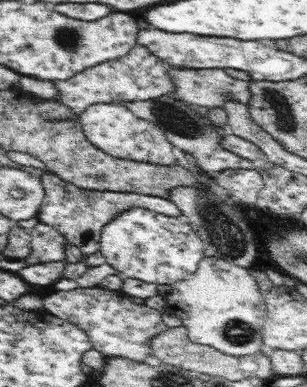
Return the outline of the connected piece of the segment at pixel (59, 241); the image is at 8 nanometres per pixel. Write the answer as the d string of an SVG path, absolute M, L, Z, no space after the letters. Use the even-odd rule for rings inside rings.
M53 226L32 227L31 253L24 259L29 265L66 260L67 238Z

